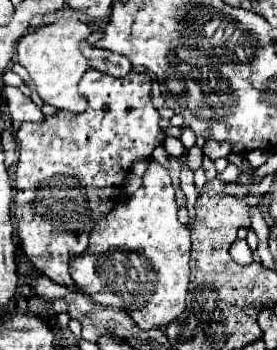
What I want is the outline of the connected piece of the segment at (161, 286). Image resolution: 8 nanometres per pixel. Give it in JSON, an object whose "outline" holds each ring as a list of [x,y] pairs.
{"outline":[[[150,161],[148,171],[142,179],[144,183],[138,187],[136,193],[130,195],[124,205],[114,207],[104,219],[100,219],[100,223],[92,231],[88,251],[72,259],[70,275],[82,293],[88,293],[90,297],[106,297],[108,307],[124,309],[142,329],[152,329],[168,325],[186,307],[184,299],[190,277],[190,231],[176,217],[178,205],[174,199],[174,185],[168,177],[168,171],[160,163]]]}

